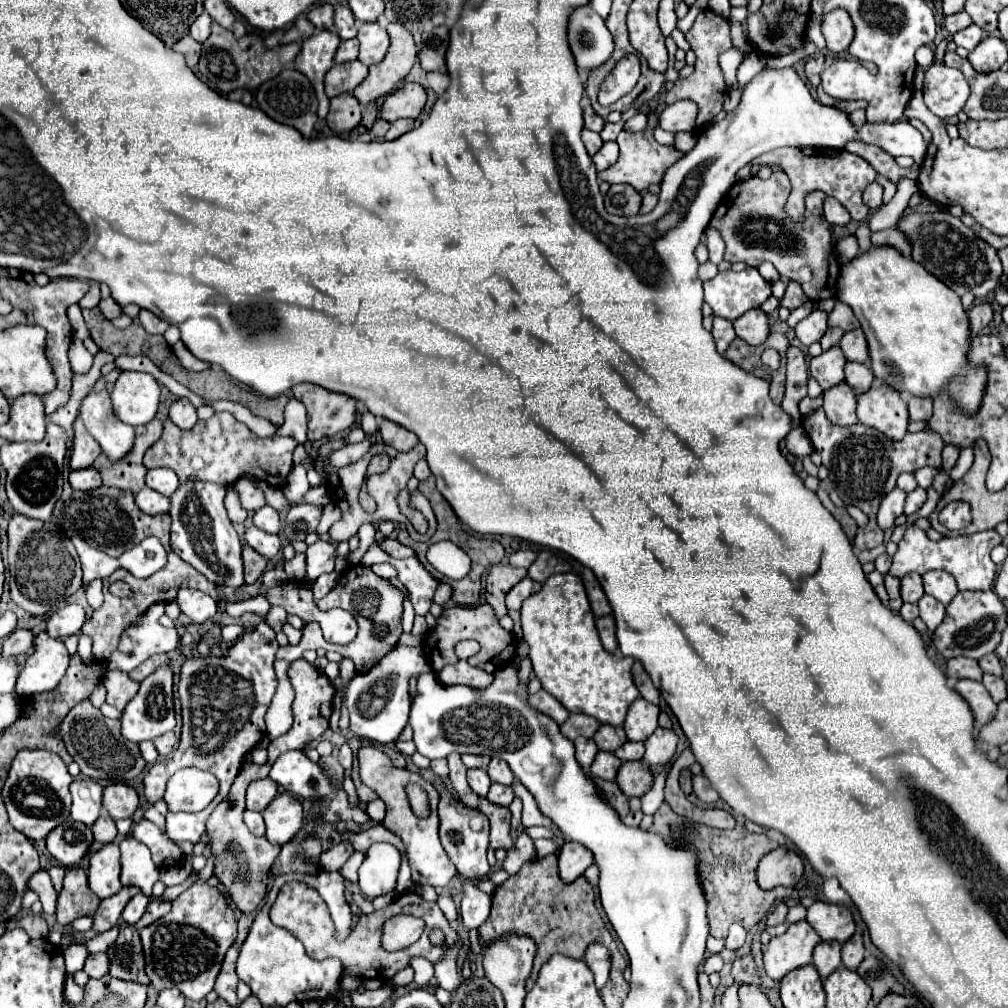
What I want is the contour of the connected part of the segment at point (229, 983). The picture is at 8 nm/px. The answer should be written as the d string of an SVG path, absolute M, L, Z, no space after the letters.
M230 948L224 962L222 962L222 970L220 970L220 974L216 978L216 986L214 986L218 996L224 998L230 1006L238 1006L238 998L236 998L238 976L236 976L236 970L234 970L236 958L238 958L238 952L234 948Z

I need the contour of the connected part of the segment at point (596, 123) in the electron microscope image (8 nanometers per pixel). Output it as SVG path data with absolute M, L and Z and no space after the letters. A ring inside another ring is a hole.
M586 106L584 108L584 126L594 130L594 132L600 132L602 126L604 126L604 120L592 110L592 106Z

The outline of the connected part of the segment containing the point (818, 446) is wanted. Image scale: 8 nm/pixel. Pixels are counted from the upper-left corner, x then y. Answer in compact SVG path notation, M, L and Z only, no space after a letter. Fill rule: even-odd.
M818 408L810 416L802 418L802 428L810 436L814 450L820 452L822 464L828 468L828 472L832 476L830 478L832 488L838 492L838 496L846 504L860 508L870 520L868 526L858 528L856 542L854 542L854 546L858 550L870 550L870 548L876 548L882 544L884 532L880 530L880 526L876 522L876 514L878 514L878 506L880 506L882 498L896 486L898 474L914 472L922 466L938 468L940 452L944 448L944 440L940 438L940 434L936 434L932 430L922 430L916 434L908 432L902 440L894 442L894 440L888 440L882 432L868 428L864 424L854 424L848 428L836 426L826 418L822 408Z

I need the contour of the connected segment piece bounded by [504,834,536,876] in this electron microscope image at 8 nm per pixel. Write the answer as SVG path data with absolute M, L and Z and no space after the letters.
M520 834L514 842L514 846L506 852L506 860L504 860L504 870L514 876L524 862L528 860L534 860L536 858L536 852L534 852L534 846L532 846L532 840L526 836L526 834Z

